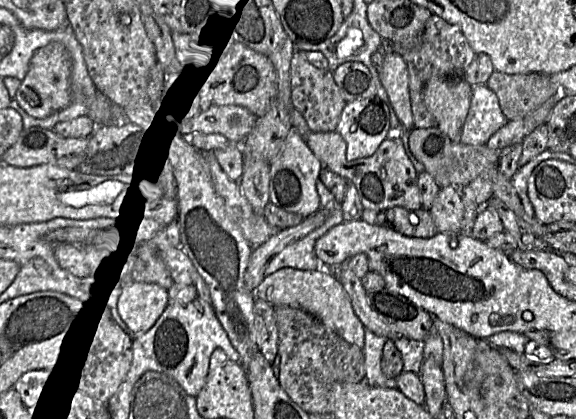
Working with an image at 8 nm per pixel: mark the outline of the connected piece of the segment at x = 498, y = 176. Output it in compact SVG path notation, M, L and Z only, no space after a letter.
M437 127L413 128L408 133L408 146L412 154L424 166L440 188L452 186L460 189L468 186L477 177L488 177L492 182L493 196L503 201L518 217L518 224L525 232L532 233L537 239L545 234L546 225L536 217L526 214L521 199L514 188L511 179L499 170L501 150L488 148L486 145L470 145L461 141L452 141Z

